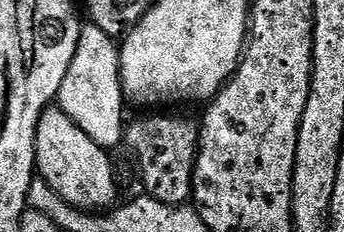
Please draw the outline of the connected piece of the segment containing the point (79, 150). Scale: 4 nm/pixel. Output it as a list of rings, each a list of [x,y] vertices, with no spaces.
[[[49,106],[40,115],[36,131],[36,170],[39,179],[46,181],[70,206],[96,214],[117,203],[116,172],[108,156],[111,156],[109,149],[98,146],[59,106]]]

